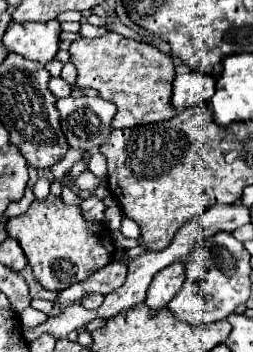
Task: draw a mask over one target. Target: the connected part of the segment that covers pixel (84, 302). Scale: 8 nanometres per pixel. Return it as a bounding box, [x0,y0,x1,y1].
[80,293,104,309]

